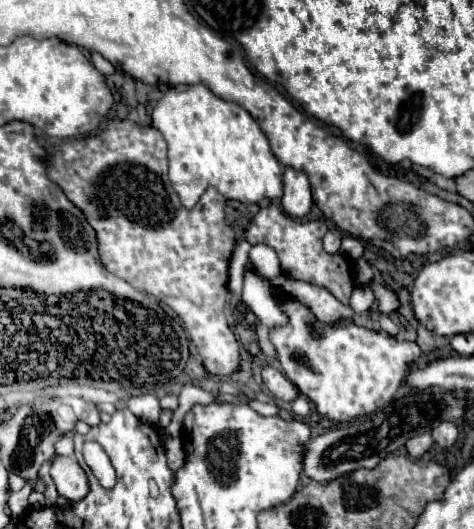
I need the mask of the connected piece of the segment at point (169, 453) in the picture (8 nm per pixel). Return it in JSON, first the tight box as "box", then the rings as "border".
{"box":[166,438,184,470],"border":[[[170,438],[166,442],[166,458],[168,458],[168,468],[170,470],[178,470],[184,466],[184,446],[182,446],[182,440],[180,438]]]}

